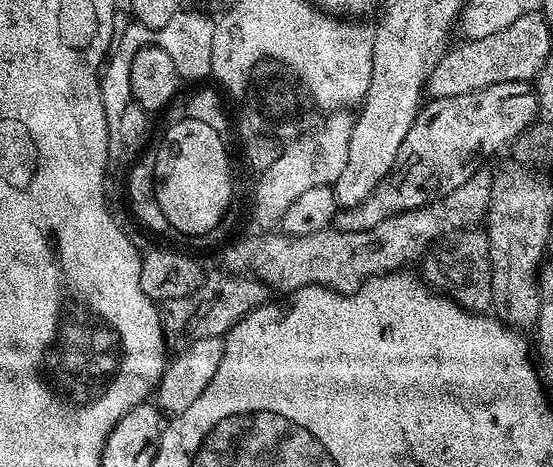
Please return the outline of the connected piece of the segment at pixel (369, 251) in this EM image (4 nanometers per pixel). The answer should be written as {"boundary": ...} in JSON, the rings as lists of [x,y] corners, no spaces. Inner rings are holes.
{"boundary":[[[489,170],[478,171],[460,189],[448,193],[442,199],[437,199],[435,203],[430,203],[427,207],[417,207],[411,211],[400,213],[396,217],[388,217],[388,221],[380,221],[380,225],[372,225],[372,229],[363,231],[339,231],[337,229],[327,229],[308,233],[307,235],[287,235],[277,233],[258,233],[251,239],[242,239],[239,243],[234,243],[226,252],[222,259],[225,270],[240,275],[248,275],[252,279],[258,279],[266,284],[267,288],[276,290],[278,293],[289,293],[307,287],[308,285],[320,285],[333,291],[338,291],[342,295],[350,295],[366,279],[371,279],[374,275],[388,275],[392,271],[401,271],[407,265],[414,265],[418,258],[437,241],[441,235],[446,235],[449,231],[461,233],[475,225],[481,224],[486,218],[486,212],[490,210],[490,190],[494,184],[494,175]]]}

